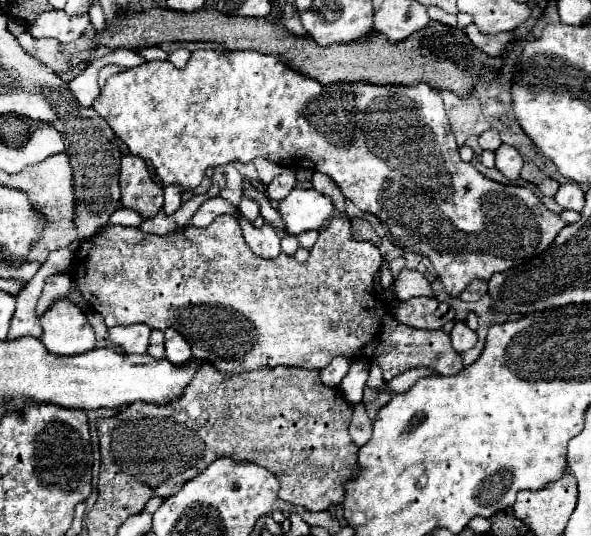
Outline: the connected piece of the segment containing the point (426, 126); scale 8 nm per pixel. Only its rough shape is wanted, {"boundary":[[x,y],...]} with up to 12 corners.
{"boundary":[[199,49],[93,111],[163,185],[311,167],[445,293],[567,225],[461,161],[439,91]]}

